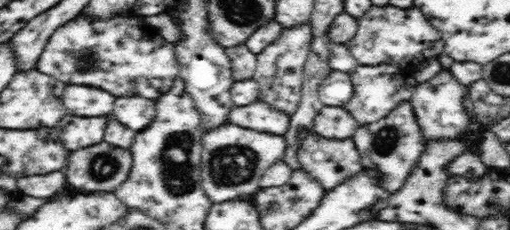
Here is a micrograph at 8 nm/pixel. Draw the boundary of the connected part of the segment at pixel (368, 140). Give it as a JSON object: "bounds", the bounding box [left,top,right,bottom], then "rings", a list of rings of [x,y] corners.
{"bounds":[352,100,425,194],"rings":[[[409,100],[401,102],[399,108],[391,110],[391,116],[359,127],[352,136],[358,154],[365,169],[378,170],[380,172],[381,186],[390,194],[401,190],[407,182],[407,178],[413,168],[417,166],[419,158],[425,148],[425,140],[422,138],[415,114]]]}

